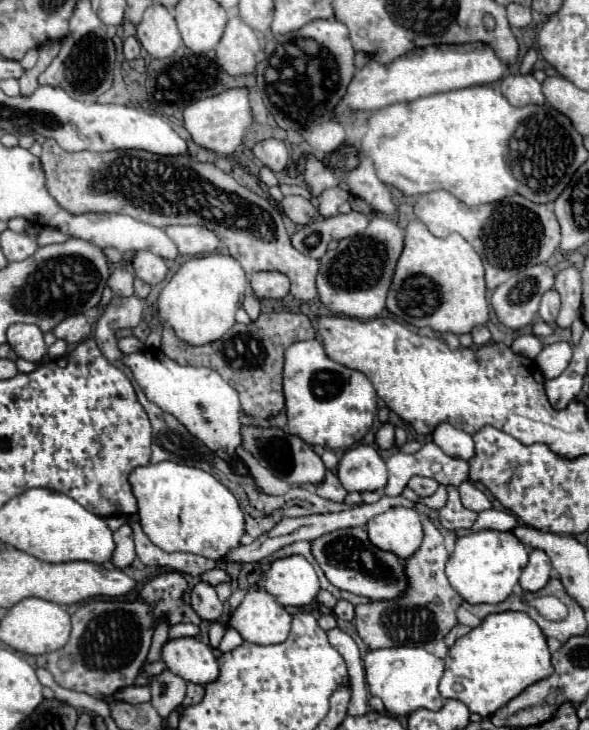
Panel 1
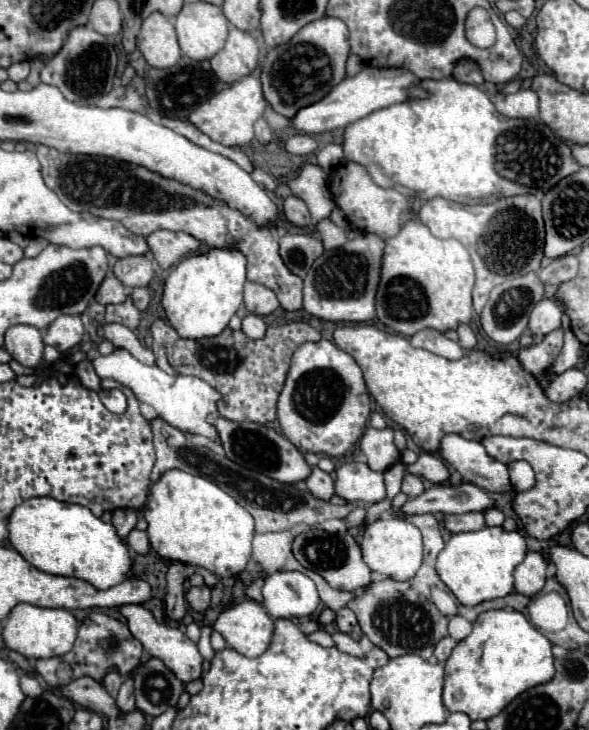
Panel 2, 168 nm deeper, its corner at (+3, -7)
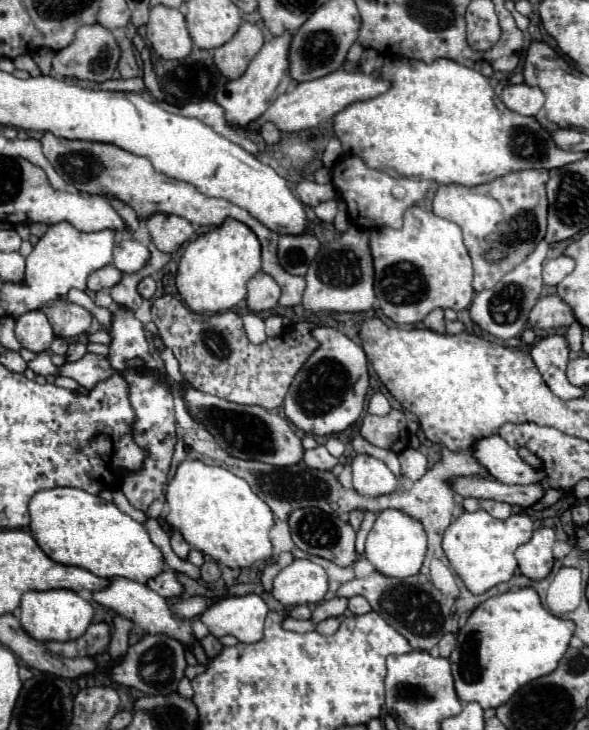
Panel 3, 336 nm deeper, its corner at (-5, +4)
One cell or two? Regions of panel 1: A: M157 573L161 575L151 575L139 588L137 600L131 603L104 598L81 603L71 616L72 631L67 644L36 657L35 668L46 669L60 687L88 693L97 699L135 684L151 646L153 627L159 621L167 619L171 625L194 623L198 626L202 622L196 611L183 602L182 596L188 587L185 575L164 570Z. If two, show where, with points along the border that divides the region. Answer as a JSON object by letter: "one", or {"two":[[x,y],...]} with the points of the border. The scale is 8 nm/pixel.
{"A":"one"}

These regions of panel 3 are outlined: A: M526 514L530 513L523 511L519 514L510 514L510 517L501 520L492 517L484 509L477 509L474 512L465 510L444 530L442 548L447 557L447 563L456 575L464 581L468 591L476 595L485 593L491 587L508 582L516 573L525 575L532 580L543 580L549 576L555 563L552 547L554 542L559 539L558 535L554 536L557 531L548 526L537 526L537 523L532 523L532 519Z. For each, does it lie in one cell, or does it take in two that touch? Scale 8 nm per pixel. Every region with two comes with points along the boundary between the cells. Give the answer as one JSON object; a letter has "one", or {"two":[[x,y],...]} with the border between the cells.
{"A":{"two":[[537,526],[533,530],[531,537],[514,552],[518,572]]}}

